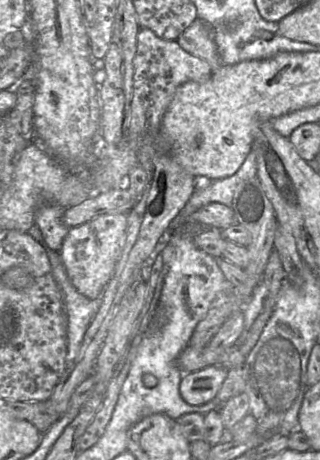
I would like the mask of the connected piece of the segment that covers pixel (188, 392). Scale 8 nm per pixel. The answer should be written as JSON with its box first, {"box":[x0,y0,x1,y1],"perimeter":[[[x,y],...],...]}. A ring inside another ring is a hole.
{"box":[179,365,228,406],"perimeter":[[[211,365],[183,376],[179,392],[190,405],[200,406],[212,401],[226,380],[228,370]]]}

